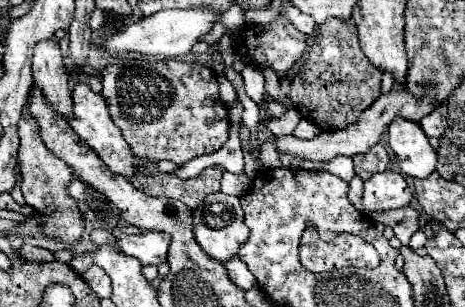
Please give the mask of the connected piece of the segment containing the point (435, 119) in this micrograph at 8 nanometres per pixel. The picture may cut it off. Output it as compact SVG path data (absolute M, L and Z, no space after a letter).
M442 105L442 107L434 109L430 115L422 117L418 125L426 133L426 137L440 137L444 133L444 127L446 127L446 117L448 117L446 115L446 105Z

